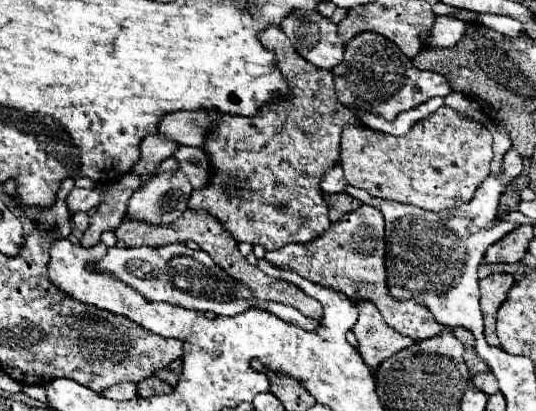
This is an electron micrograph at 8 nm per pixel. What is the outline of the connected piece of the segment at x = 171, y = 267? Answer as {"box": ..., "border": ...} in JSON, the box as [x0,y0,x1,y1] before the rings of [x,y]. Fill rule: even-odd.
{"box":[99,243,321,331],"border":[[[171,243],[163,247],[137,247],[137,249],[109,247],[105,257],[99,259],[99,269],[103,269],[103,273],[115,273],[119,281],[131,285],[131,289],[139,291],[143,297],[147,297],[147,301],[169,303],[169,305],[185,307],[191,311],[203,311],[203,313],[213,311],[217,315],[237,315],[257,305],[265,311],[271,311],[279,319],[307,331],[315,331],[321,325],[317,319],[303,317],[293,307],[273,303],[273,301],[255,301],[251,297],[251,291],[245,289],[239,281],[227,277],[227,273],[205,251],[201,249],[193,251],[183,243]]]}

